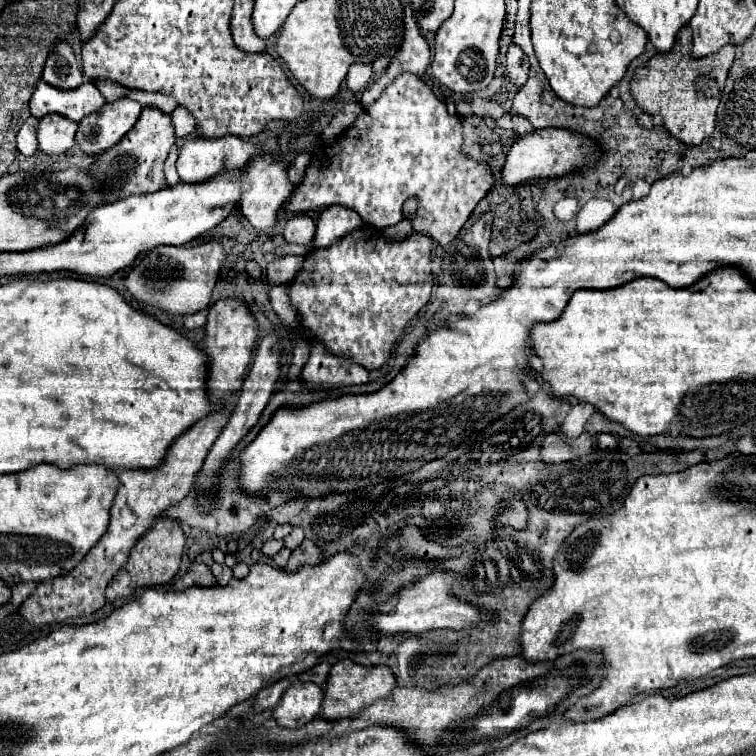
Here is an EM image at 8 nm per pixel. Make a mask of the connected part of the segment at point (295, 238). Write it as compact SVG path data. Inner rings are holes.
M297 214L295 218L291 218L283 230L283 236L289 244L301 244L307 248L307 252L311 252L313 246L313 238L315 238L315 220L307 214Z

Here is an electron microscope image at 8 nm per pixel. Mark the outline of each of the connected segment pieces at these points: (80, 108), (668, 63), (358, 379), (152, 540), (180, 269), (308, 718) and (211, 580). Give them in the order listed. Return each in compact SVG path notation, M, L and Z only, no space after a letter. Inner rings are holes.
M41 78L35 84L29 100L31 114L37 118L57 112L73 122L79 122L83 116L93 114L103 104L105 100L93 82L83 82L75 90L55 90L53 86L47 86L47 82L43 82Z
M685 26L667 54L657 54L643 68L635 70L631 80L631 96L643 112L649 116L659 116L671 136L687 146L697 146L715 130L715 110L721 100L727 72L733 64L733 56L735 46L725 46L717 54L695 60L691 56L691 30Z
M315 340L311 356L303 366L301 380L311 384L311 388L363 384L369 380L369 370L363 366L357 366L357 362L353 362L351 358L333 354L331 350L327 350L327 346Z
M159 516L155 520L155 524L151 526L151 530L135 542L135 546L131 548L129 560L125 562L125 570L131 576L131 582L141 588L169 582L179 570L183 546L185 546L185 536L183 536L183 530L179 528L177 520L173 520L169 516Z
M219 242L199 246L155 246L125 276L129 294L145 308L153 306L173 316L187 316L205 310L211 300L211 290L223 266L225 252ZM163 260L163 262L161 262ZM165 260L169 264L165 264Z
M295 680L273 710L281 728L303 728L319 718L325 694L313 682Z
M197 562L189 568L189 572L185 576L181 576L173 584L175 590L185 590L189 586L215 586L215 576L211 574L211 568L203 562Z

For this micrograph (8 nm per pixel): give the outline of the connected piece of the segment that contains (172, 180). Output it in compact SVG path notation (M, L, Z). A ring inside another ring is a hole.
M179 142L171 148L171 152L169 152L167 160L165 160L165 178L167 178L167 184L169 184L169 186L177 186L177 184L181 182L179 176L177 176L177 170L175 170L175 160L177 160L177 156L179 156Z

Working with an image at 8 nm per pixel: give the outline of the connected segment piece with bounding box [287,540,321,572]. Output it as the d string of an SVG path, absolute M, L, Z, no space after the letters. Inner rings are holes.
M303 540L303 544L293 550L293 554L291 554L291 558L289 558L289 564L287 564L287 570L295 572L295 570L299 570L301 566L317 564L317 562L319 562L319 556L321 556L321 550L319 550L311 540Z

